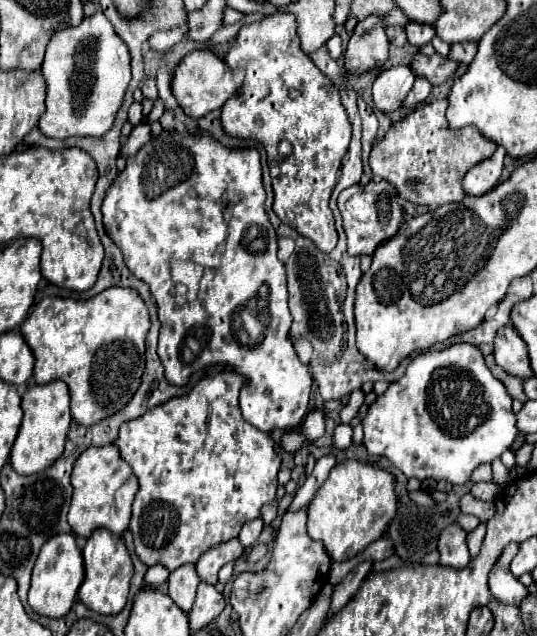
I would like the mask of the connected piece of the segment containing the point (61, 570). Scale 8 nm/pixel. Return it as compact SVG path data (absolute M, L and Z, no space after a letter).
M70 533L54 535L46 541L46 545L42 545L42 551L36 559L32 571L32 585L28 591L28 603L38 615L56 617L56 619L64 617L74 605L82 581L84 581L84 559L82 551L76 545L76 539Z

